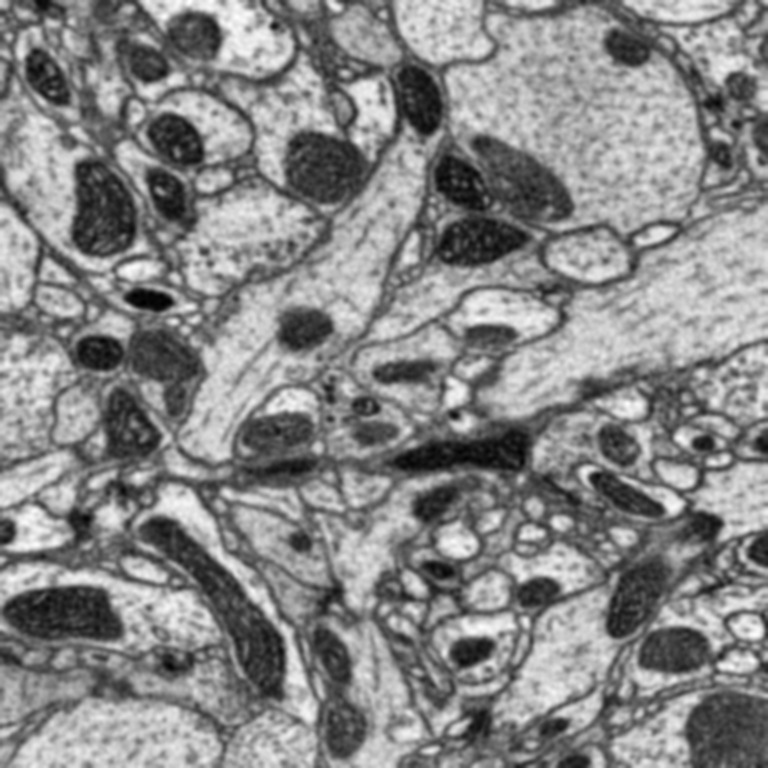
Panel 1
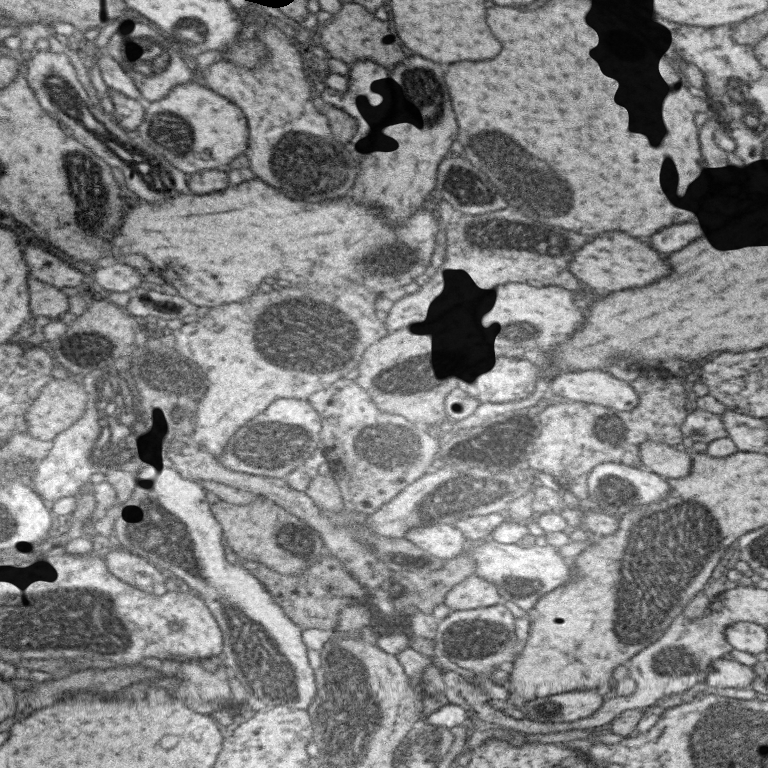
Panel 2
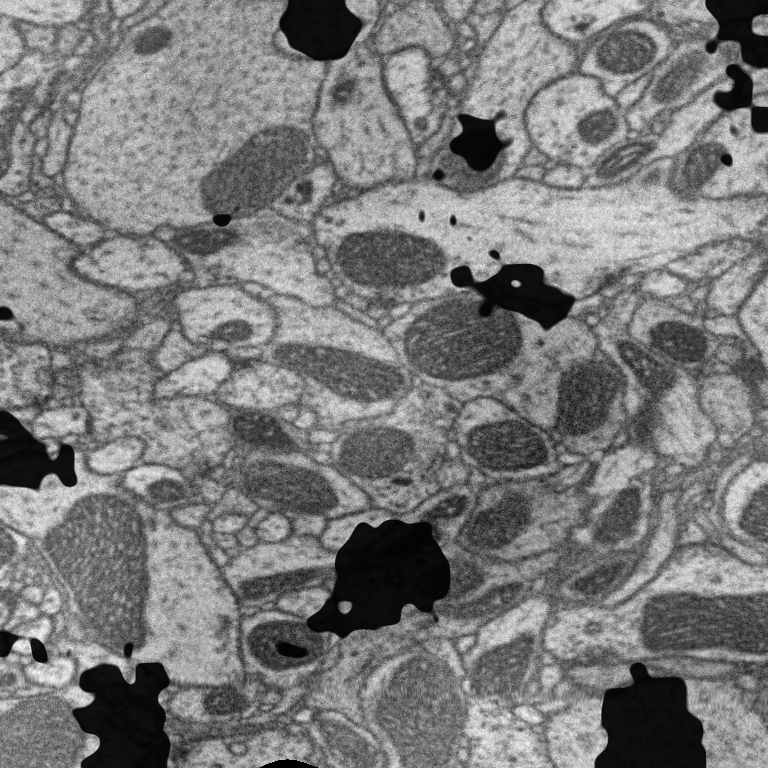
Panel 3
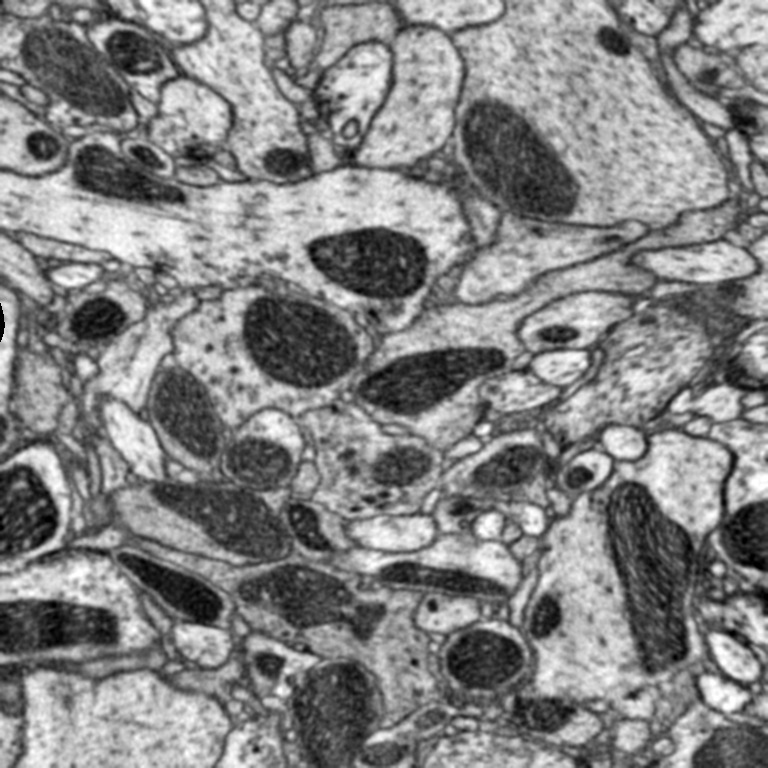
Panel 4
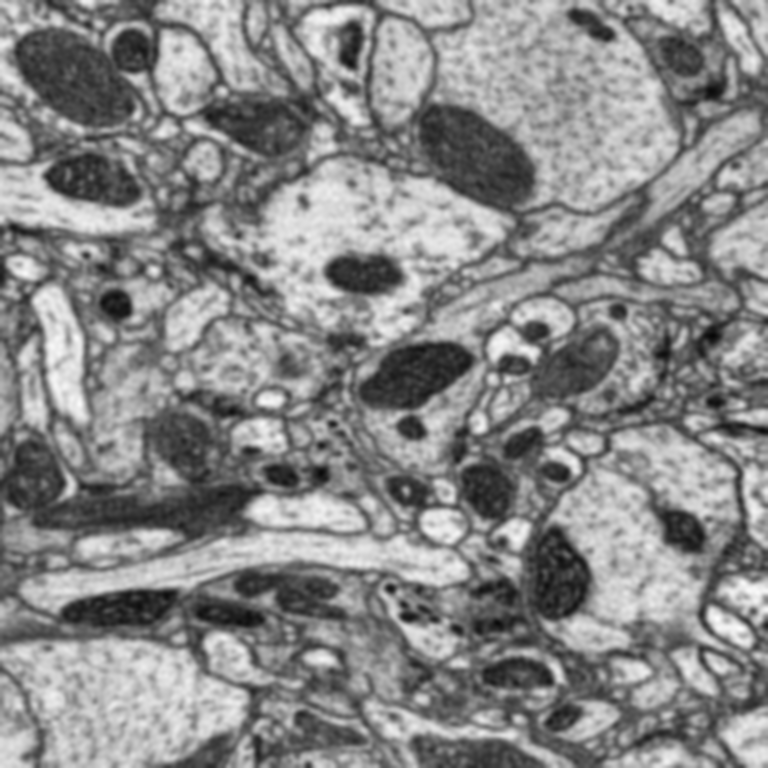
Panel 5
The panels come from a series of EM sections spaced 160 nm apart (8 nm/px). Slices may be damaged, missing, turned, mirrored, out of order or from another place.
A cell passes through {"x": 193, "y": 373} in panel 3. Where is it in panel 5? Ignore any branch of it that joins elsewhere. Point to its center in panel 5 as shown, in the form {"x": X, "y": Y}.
{"x": 515, "y": 358}

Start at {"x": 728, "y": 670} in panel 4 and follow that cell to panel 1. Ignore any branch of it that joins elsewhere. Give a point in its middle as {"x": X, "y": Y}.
{"x": 748, "y": 628}

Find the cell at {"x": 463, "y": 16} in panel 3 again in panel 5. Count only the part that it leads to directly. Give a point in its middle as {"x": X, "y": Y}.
{"x": 296, "y": 64}

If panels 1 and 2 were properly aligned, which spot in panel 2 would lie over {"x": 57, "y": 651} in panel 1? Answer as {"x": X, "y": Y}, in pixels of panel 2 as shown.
{"x": 46, "y": 658}

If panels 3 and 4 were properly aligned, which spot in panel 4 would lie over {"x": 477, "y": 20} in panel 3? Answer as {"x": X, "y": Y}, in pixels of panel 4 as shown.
{"x": 293, "y": 42}

